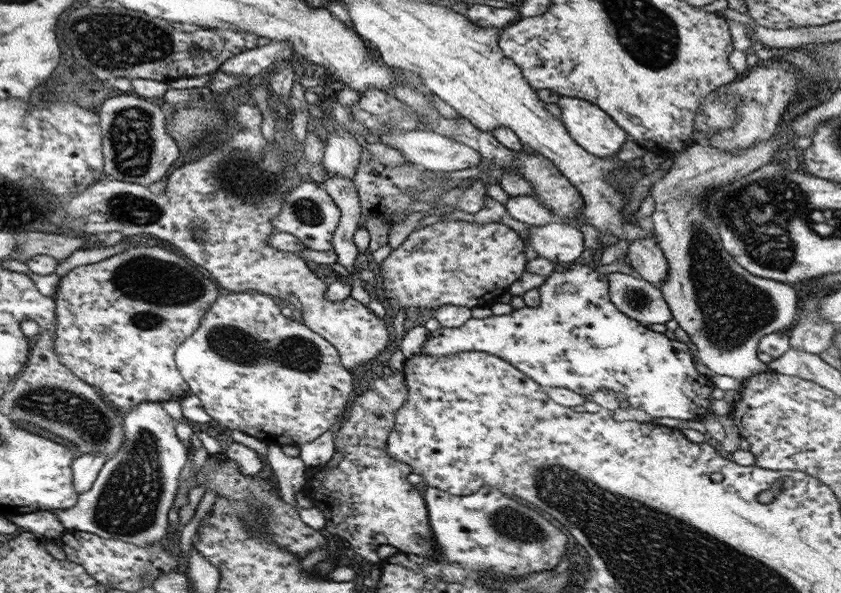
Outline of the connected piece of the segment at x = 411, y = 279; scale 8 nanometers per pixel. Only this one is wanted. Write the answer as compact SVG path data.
M459 220L437 221L415 228L378 264L383 288L381 296L383 300L387 300L388 313L411 306L419 310L435 309L443 304L467 308L490 307L514 280L519 279L526 262L523 240L515 231L499 221L483 224Z

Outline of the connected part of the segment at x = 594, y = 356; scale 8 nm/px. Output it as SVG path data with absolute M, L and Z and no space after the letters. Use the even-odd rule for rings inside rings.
M584 260L576 261L567 264L565 271L557 272L553 271L550 275L544 278L543 283L537 287L537 292L539 294L539 304L537 307L521 307L519 309L513 309L508 314L503 315L491 315L485 318L469 318L461 326L455 328L445 328L438 327L436 330L429 331L427 333L427 338L423 342L420 352L427 355L433 355L436 357L442 357L445 355L451 355L453 353L458 353L461 351L479 351L480 353L487 353L493 356L503 359L505 362L514 366L517 370L520 370L523 374L526 374L531 380L540 384L544 388L567 388L567 390L572 390L573 392L587 396L597 389L609 389L615 392L623 392L626 396L627 402L631 408L639 408L655 418L677 418L677 420L701 420L705 415L711 412L711 391L713 385L711 384L709 378L705 375L699 374L695 370L695 359L691 355L691 351L687 348L686 344L678 341L677 339L670 340L665 334L657 333L651 331L646 326L639 324L636 320L632 318L627 318L625 314L621 314L611 301L609 300L608 294L608 282L606 275L599 272L594 265ZM563 284L563 290L561 292L555 292L557 286Z

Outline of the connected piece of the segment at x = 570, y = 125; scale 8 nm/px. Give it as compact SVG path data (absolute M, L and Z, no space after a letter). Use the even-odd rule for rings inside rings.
M560 96L557 107L561 111L559 120L563 123L567 133L581 148L585 149L593 156L603 158L609 154L615 154L621 148L621 145L629 140L629 133L621 130L605 112L602 112L597 106L589 102L580 100L580 98L571 98Z

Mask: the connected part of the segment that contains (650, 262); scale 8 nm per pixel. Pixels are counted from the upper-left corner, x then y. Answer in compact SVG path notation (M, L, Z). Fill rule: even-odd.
M654 236L637 238L629 242L627 248L626 256L630 260L630 266L639 274L639 278L659 286L667 276L667 261Z

